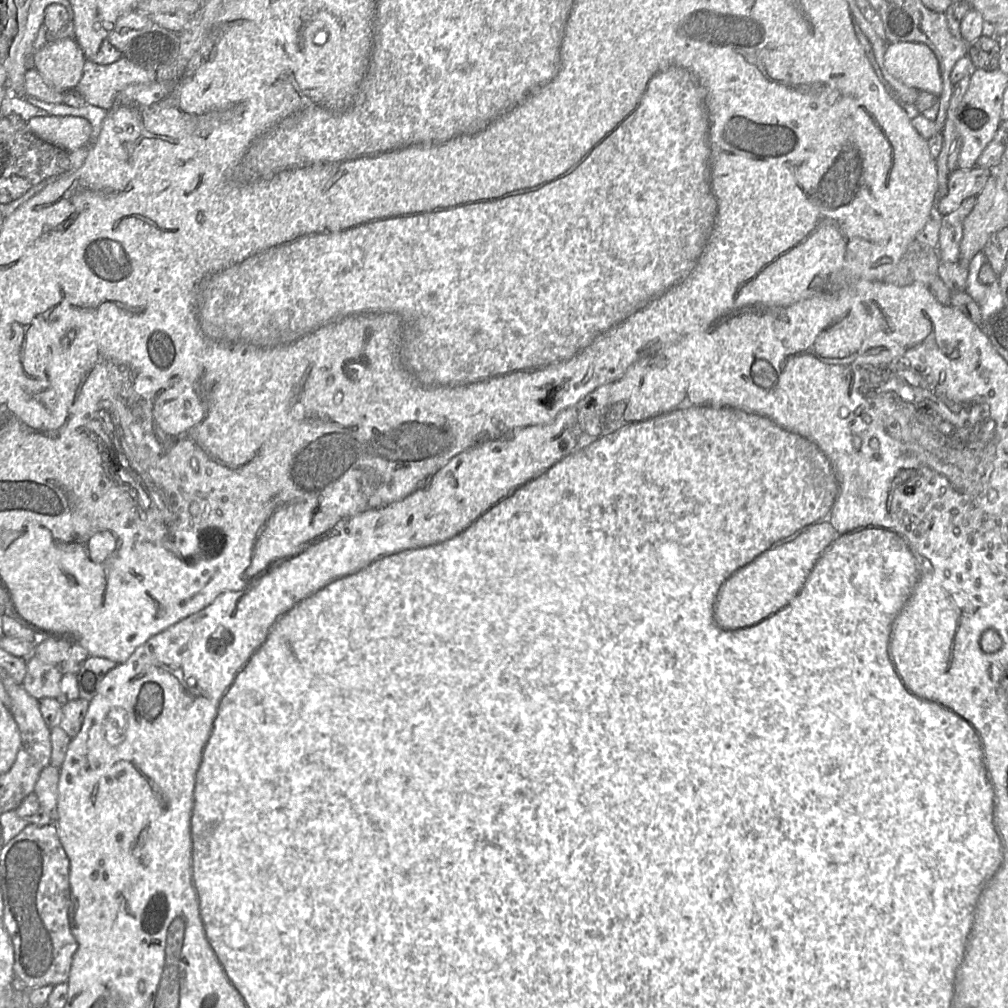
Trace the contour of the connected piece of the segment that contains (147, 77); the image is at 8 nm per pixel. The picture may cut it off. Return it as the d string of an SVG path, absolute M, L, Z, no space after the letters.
M107 39L103 40L99 51L91 59L85 61L79 90L87 102L93 106L110 110L116 97L129 85L141 84L150 85L156 82L155 68L143 68L126 58L121 58L121 53L112 46Z

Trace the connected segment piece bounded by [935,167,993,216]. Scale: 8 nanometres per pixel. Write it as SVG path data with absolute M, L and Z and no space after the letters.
M993 168L957 169L949 174L948 194L936 203L936 212L945 216L959 208L968 197L977 196L993 174Z

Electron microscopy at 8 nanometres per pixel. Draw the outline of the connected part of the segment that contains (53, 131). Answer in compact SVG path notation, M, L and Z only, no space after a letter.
M77 116L32 117L29 129L38 138L67 152L90 145L91 126L88 120Z

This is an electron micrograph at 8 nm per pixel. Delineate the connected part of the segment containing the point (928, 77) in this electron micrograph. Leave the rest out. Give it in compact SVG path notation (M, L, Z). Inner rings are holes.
M921 42L891 43L885 52L888 73L907 86L939 96L943 81L934 52Z

